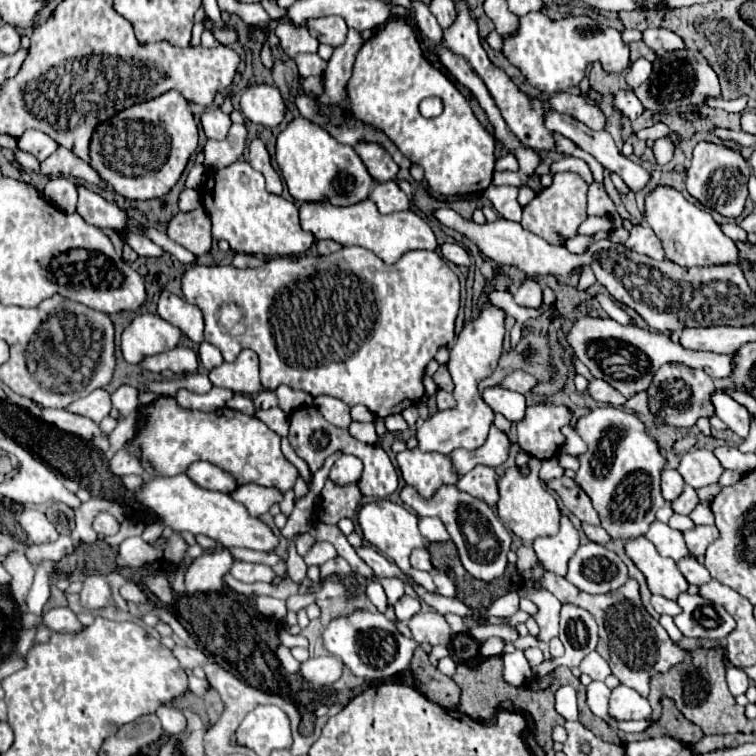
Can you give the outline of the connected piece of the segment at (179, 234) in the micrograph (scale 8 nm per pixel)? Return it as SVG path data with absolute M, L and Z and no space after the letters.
M197 207L189 213L179 211L167 225L167 237L197 257L209 253L213 245L209 213L203 207Z

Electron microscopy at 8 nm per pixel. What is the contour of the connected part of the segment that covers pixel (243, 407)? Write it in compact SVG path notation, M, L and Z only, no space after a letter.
M235 394L233 398L231 398L227 402L226 406L229 407L230 409L241 411L242 413L245 413L250 416L254 416L256 412L256 407L252 399L242 394Z

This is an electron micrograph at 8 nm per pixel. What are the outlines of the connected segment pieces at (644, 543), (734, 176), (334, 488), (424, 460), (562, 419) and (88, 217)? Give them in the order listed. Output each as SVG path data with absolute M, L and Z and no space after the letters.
M643 535L637 539L629 539L625 543L625 553L645 575L651 593L659 593L667 599L677 599L679 593L687 591L689 583L677 569L677 563L673 563L673 559L669 557L661 557L655 545Z
M699 141L687 167L687 191L703 205L719 211L729 219L737 219L745 207L749 175L751 175L749 165L737 149L725 147L721 143Z
M327 479L321 491L321 501L315 507L317 521L337 525L345 517L355 517L361 499L363 495L357 483L337 485L331 479Z
M417 447L397 453L397 465L407 485L413 485L423 497L431 497L441 485L457 483L449 457L441 453L423 453Z
M529 405L525 419L517 423L521 449L537 459L551 459L565 443L561 427L571 425L571 419L573 411L567 405Z
M79 185L79 203L77 203L77 213L91 225L99 229L123 229L127 221L127 213L121 211L117 205L105 201L101 195L95 191Z

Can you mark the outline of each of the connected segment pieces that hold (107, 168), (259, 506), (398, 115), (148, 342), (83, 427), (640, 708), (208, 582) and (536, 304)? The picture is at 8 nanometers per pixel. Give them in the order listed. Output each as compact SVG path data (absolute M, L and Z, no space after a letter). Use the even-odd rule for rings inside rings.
M167 91L155 99L119 111L117 115L113 115L113 119L107 119L105 123L99 123L89 143L89 157L91 157L91 167L115 193L127 199L157 199L167 195L169 189L179 181L195 149L197 149L197 125L193 113L189 111L189 103L181 93Z
M257 483L239 485L233 493L233 499L243 503L253 517L261 517L271 509L273 503L283 501L283 491L277 487L261 487Z
M389 19L381 31L377 31L371 39L363 43L363 47L357 53L353 75L347 83L347 99L349 99L347 111L341 111L335 105L319 105L319 111L327 115L327 119L333 125L343 125L355 117L361 123L373 125L375 129L383 131L411 163L421 165L425 169L425 179L433 191L445 197L469 195L483 193L491 185L495 167L495 137L473 115L469 101L461 95L455 83L443 71L435 69L431 61L425 57L417 27L407 19ZM427 97L439 97L443 101L441 115L427 119L419 113L419 103Z
M155 313L137 315L121 335L121 351L127 363L139 363L147 355L169 351L177 345L181 331Z
M35 403L41 409L41 419L45 419L47 423L53 423L55 427L59 427L61 431L73 433L81 439L91 439L93 435L99 435L101 429L97 423L93 423L91 419L85 419L81 415L69 413L65 409L51 409L51 407L41 407L39 403Z
M617 685L609 697L609 717L617 719L617 721L649 719L651 705L635 689L625 687L625 685Z
M221 545L215 547L217 551L213 555L197 557L187 569L185 569L185 585L187 595L193 593L207 593L207 591L219 591L223 583L223 575L233 565L233 555L223 549Z
M525 281L519 285L519 289L515 291L515 303L521 307L533 307L539 309L543 303L543 289L539 283L535 281Z

